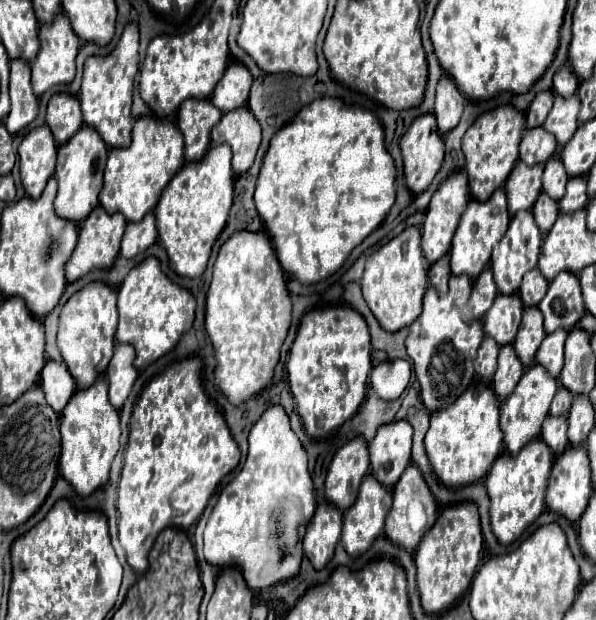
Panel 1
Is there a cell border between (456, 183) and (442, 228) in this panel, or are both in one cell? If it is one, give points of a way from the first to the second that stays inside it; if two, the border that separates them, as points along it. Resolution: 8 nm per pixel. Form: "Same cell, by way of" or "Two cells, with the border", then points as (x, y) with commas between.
Same cell, by way of (447, 218)

